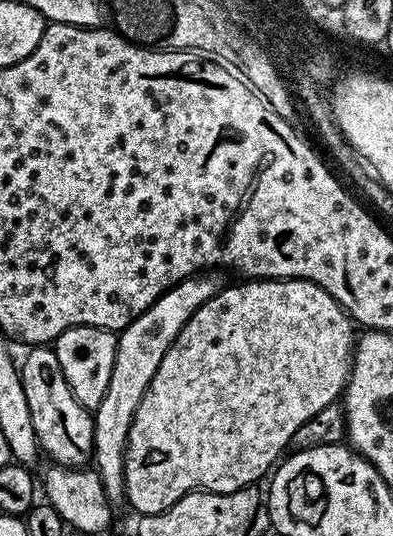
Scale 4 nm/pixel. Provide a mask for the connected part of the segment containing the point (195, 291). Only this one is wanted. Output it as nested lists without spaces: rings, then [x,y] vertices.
[[[193,275],[170,287],[138,319],[134,319],[124,329],[119,330],[114,355],[114,371],[110,371],[110,384],[106,387],[106,395],[102,395],[102,403],[94,410],[92,426],[92,459],[96,473],[102,479],[102,487],[108,500],[113,503],[123,502],[124,496],[124,456],[130,435],[130,423],[134,423],[134,415],[138,411],[138,403],[142,403],[142,395],[150,387],[150,379],[154,379],[154,371],[158,371],[158,363],[166,359],[166,351],[178,339],[182,327],[212,296],[220,292],[222,282],[216,275]]]

